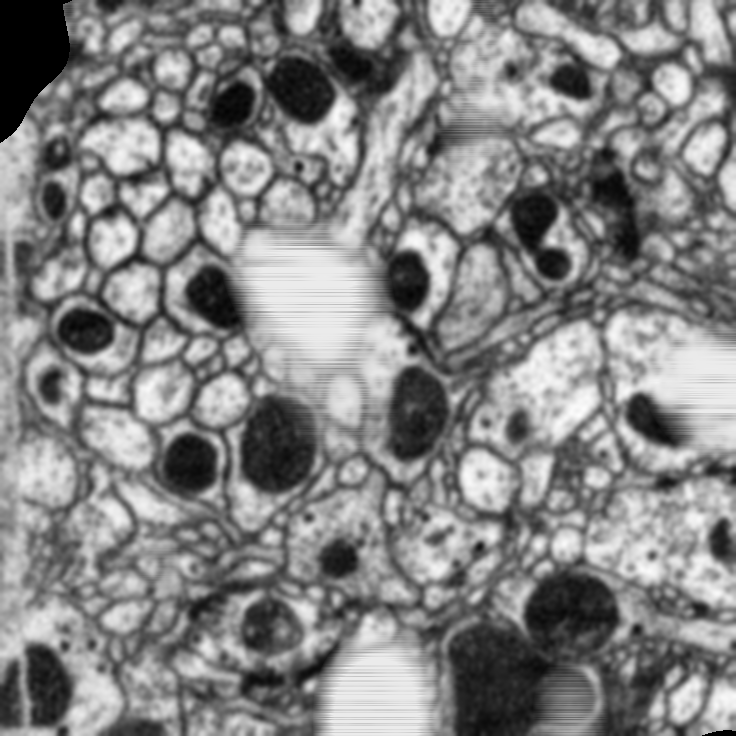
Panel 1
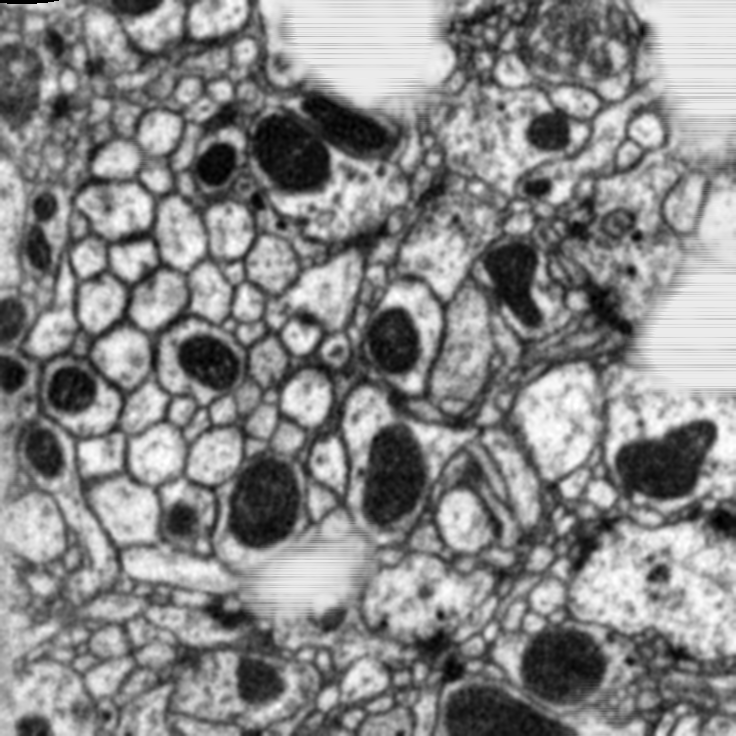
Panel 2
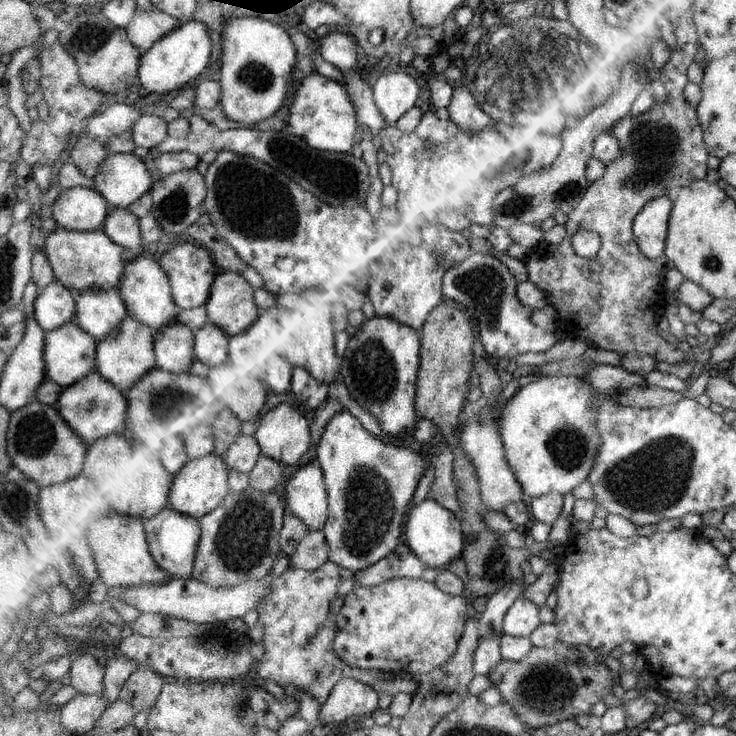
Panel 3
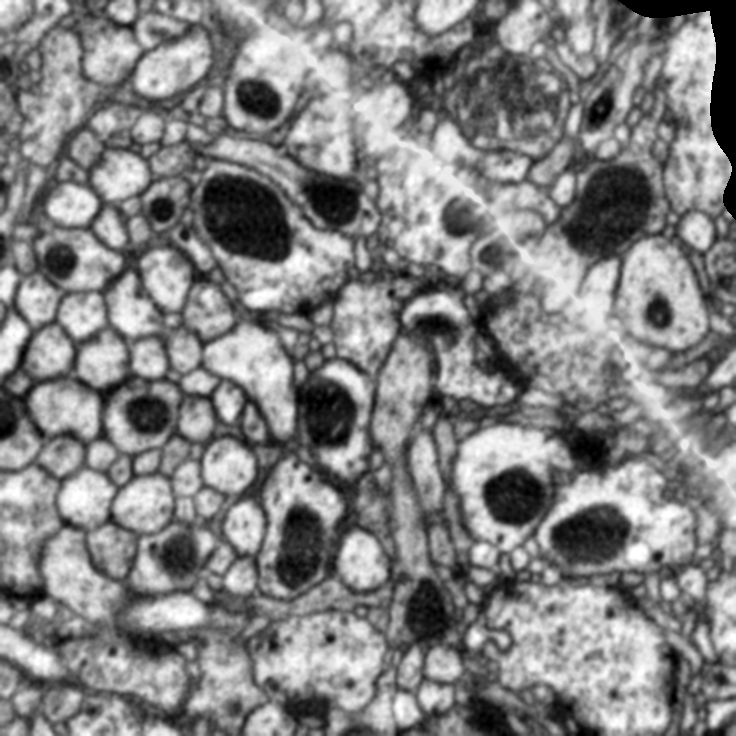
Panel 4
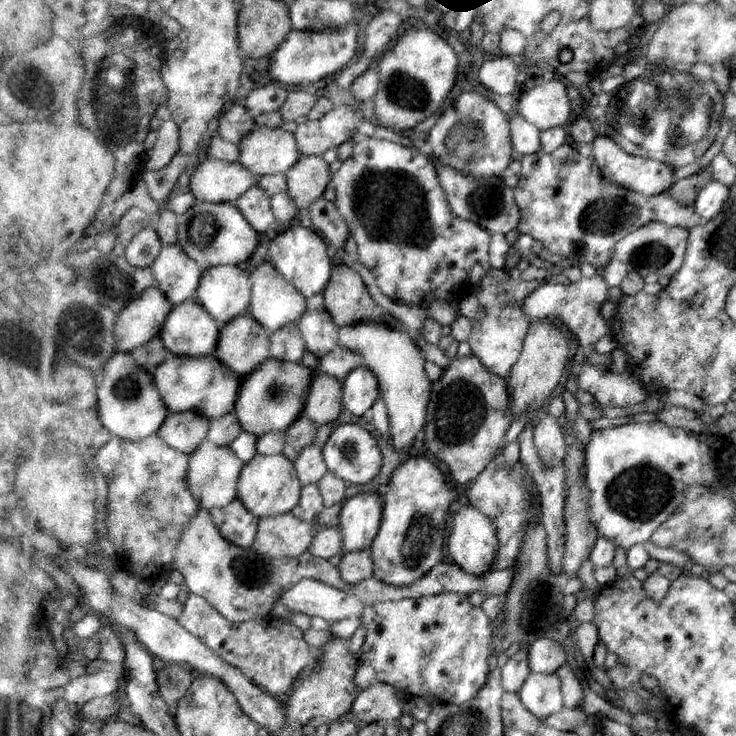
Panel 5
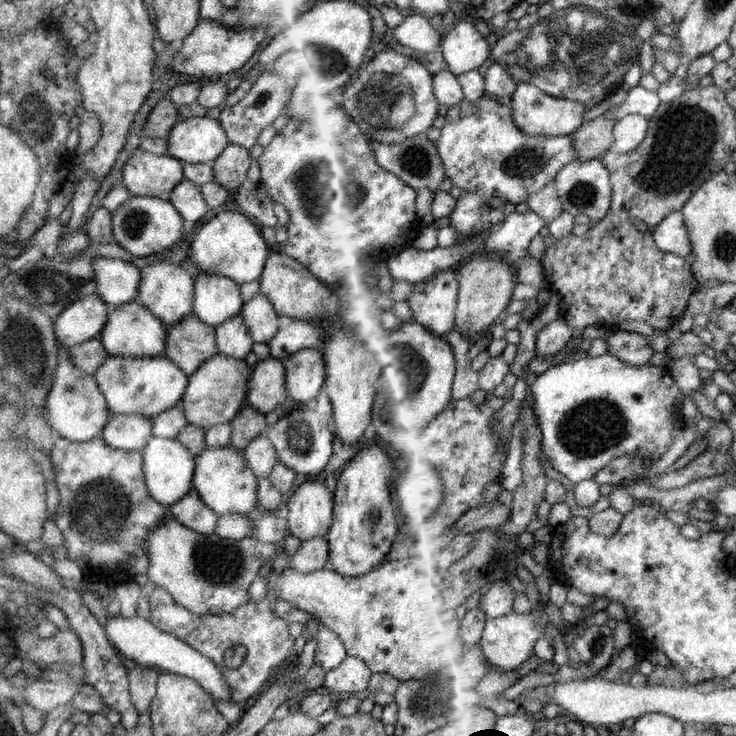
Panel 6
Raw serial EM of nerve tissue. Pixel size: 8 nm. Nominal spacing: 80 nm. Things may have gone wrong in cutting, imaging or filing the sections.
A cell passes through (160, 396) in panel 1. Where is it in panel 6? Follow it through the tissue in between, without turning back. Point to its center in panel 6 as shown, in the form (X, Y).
(170, 467)

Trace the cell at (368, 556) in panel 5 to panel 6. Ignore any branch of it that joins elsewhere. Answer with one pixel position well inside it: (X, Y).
(314, 555)

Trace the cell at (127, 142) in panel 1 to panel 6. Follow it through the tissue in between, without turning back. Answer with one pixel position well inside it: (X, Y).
(146, 227)

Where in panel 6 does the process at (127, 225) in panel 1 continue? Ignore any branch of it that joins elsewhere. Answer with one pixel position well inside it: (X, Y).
(132, 331)

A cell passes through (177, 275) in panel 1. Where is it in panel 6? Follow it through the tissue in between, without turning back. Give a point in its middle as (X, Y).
(217, 394)

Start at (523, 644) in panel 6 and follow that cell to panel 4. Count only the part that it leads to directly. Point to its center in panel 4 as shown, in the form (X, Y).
(436, 699)

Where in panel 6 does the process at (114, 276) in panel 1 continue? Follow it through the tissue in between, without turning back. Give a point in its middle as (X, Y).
(151, 386)

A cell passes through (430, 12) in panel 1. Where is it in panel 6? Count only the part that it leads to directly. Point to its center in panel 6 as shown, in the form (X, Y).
(465, 50)

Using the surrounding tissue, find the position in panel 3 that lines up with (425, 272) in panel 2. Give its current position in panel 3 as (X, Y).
(397, 294)

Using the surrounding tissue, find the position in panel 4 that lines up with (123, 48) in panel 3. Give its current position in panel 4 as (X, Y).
(123, 43)

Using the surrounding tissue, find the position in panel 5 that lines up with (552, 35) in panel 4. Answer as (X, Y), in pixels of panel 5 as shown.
(710, 48)

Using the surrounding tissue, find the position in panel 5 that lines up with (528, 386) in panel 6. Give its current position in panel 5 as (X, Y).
(587, 445)

